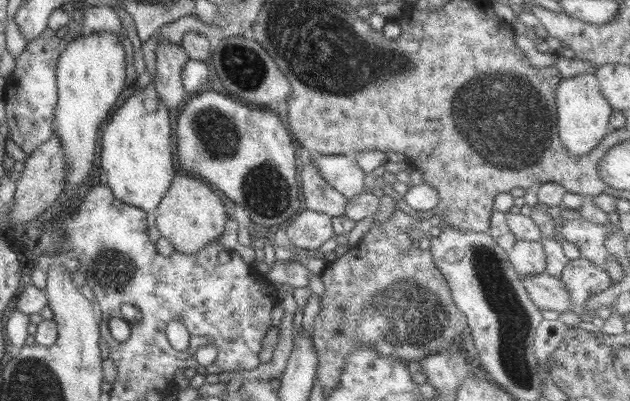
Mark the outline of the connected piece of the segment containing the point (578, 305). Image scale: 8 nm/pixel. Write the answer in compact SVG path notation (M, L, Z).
M581 258L567 260L558 273L558 278L567 288L567 294L571 300L569 310L578 316L586 309L584 303L589 297L612 285L605 269L595 267L587 259Z

